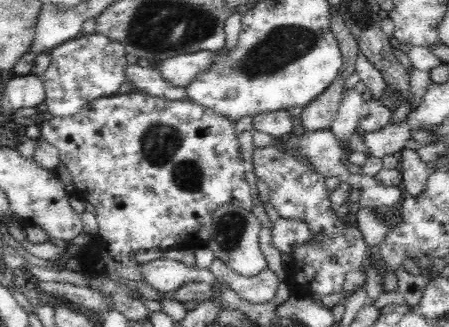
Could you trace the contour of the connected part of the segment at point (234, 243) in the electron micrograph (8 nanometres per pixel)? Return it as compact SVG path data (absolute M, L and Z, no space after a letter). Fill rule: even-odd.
M225 204L213 211L212 234L208 237L208 247L213 250L214 257L221 259L235 273L253 277L267 269L267 259L259 246L259 231L262 224L251 210Z

